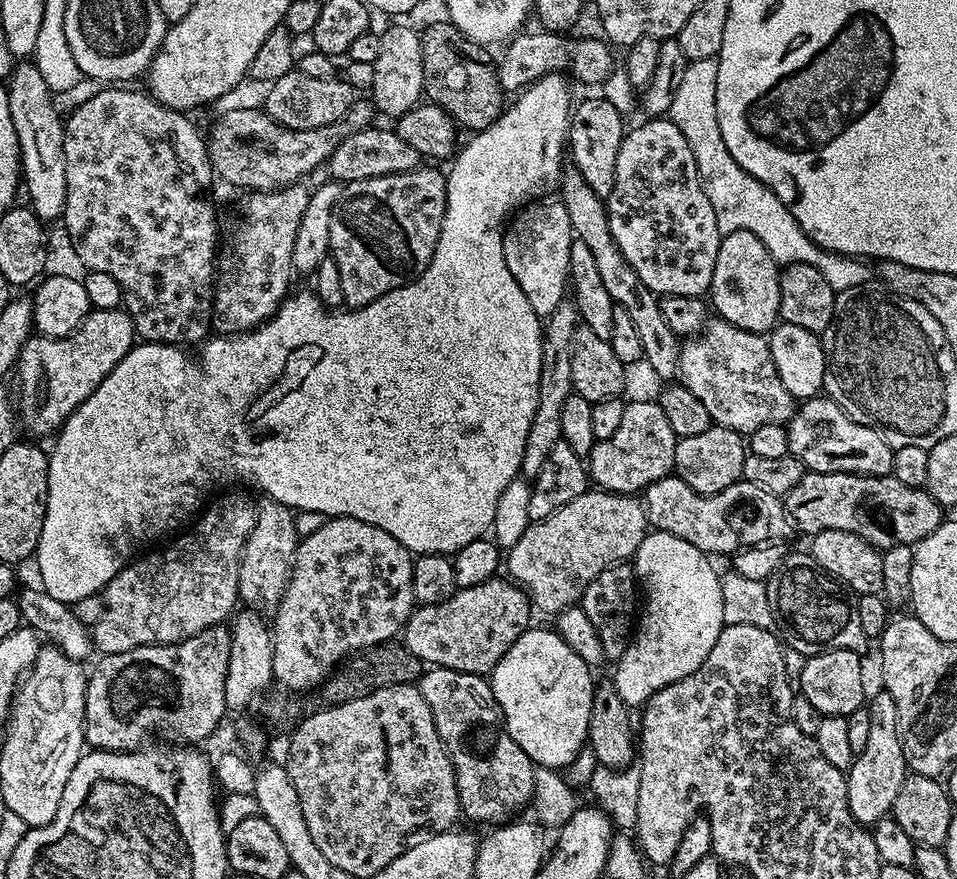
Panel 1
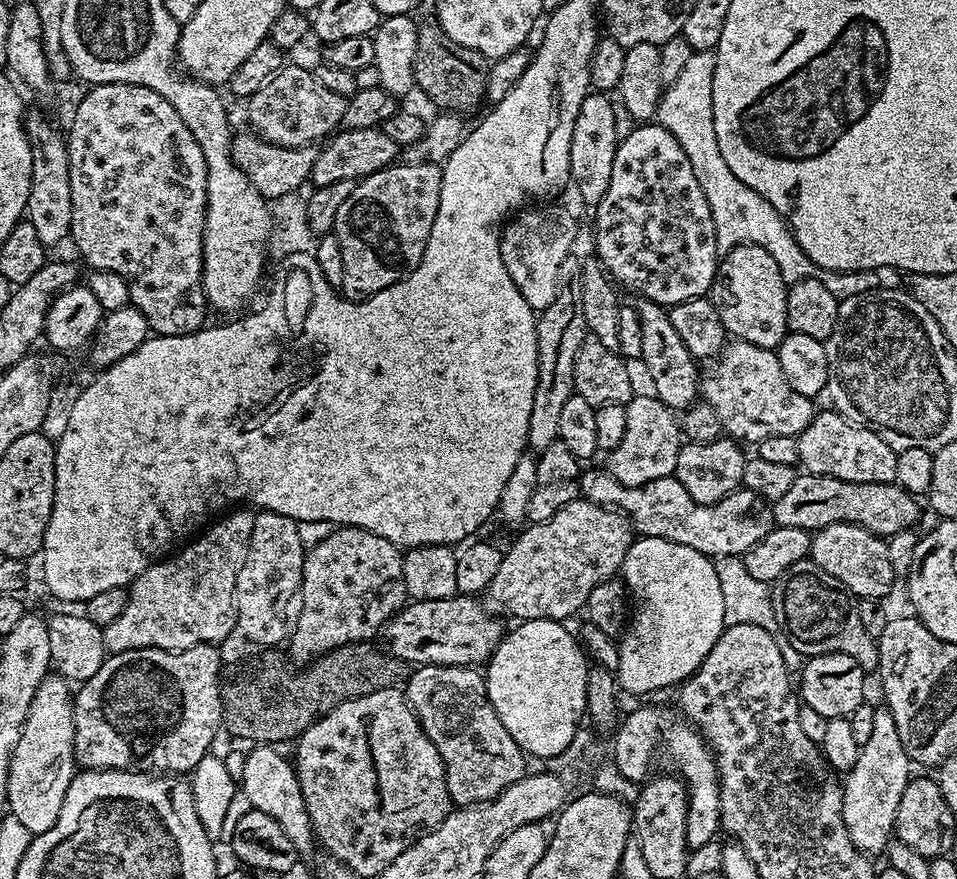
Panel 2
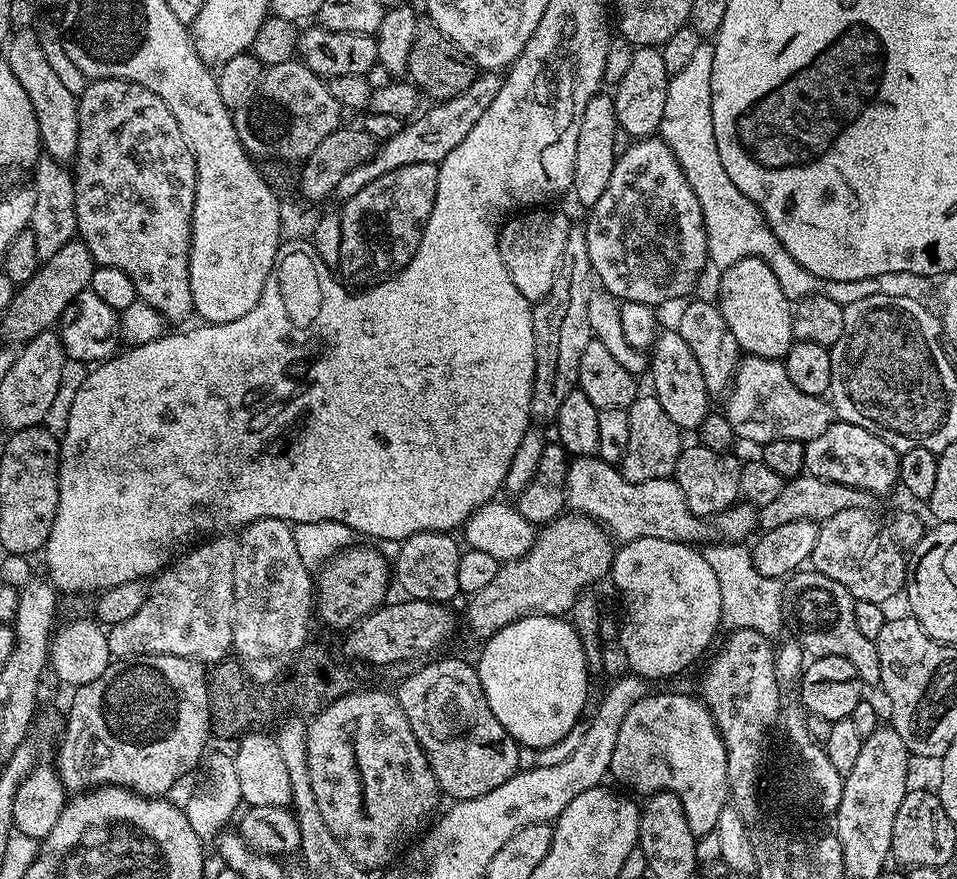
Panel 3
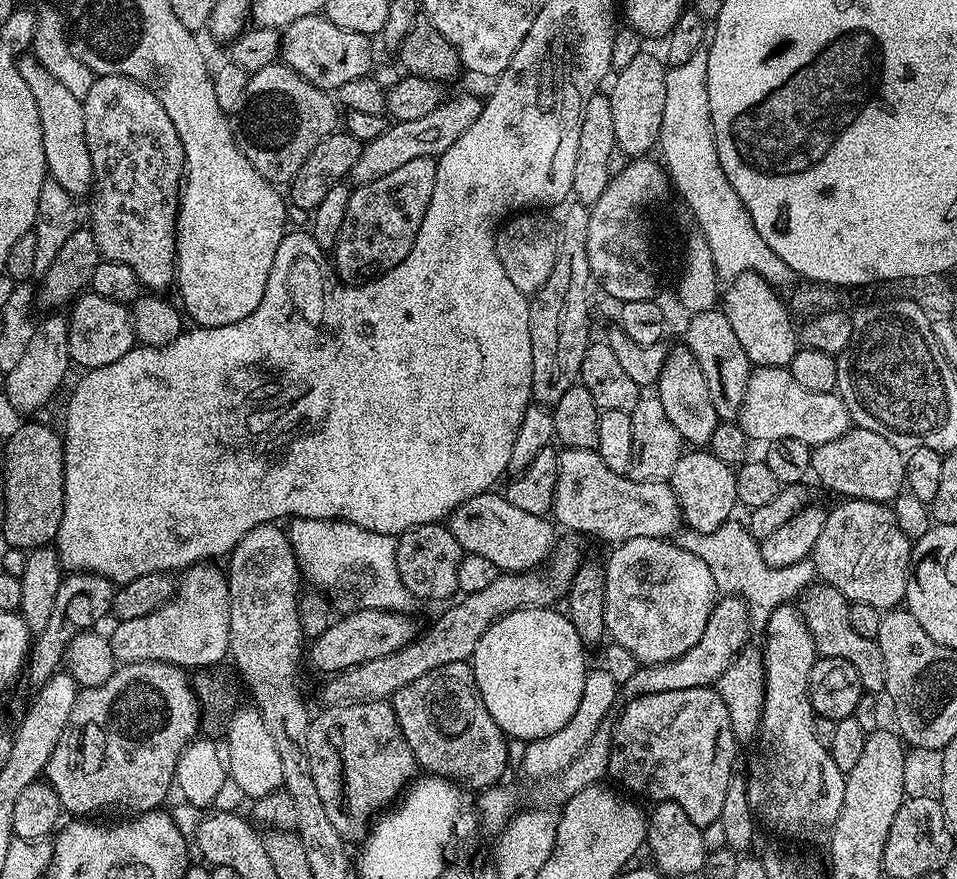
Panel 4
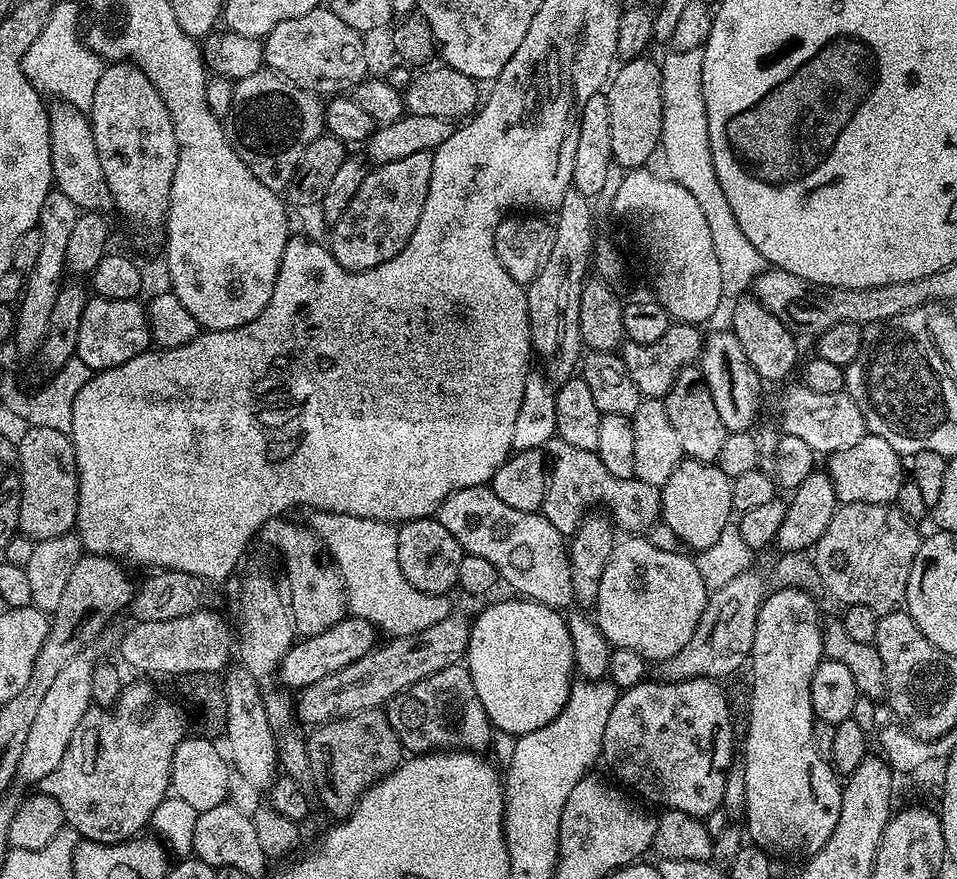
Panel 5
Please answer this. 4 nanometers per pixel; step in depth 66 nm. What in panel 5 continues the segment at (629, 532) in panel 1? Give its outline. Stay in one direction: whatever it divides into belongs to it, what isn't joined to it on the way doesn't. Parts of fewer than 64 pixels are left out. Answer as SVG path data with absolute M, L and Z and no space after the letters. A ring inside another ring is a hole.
M444 615L442 622L413 636L398 636L389 639L387 641L389 644L382 645L383 643L381 643L379 646L373 647L372 651L367 652L362 658L358 658L358 662L350 662L350 666L346 666L334 674L326 674L326 678L314 682L314 686L303 688L299 693L300 700L298 696L294 704L297 721L304 723L305 720L306 723L312 724L311 726L319 726L329 724L332 720L338 720L342 716L353 716L359 712L379 709L381 706L387 705L388 701L394 699L402 690L414 686L414 682L422 682L422 678L430 678L430 674L438 674L438 670L446 670L446 666L461 663L468 655L468 639L472 629L469 617L452 615Z

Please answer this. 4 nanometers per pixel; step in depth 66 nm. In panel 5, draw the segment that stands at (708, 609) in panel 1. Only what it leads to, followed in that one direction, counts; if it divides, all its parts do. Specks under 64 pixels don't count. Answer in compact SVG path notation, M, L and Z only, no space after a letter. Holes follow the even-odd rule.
M624 538L624 541L621 539L614 544L613 553L602 573L594 605L594 619L609 645L634 650L649 662L659 662L678 654L678 650L690 642L702 618L704 607L708 605L710 590L704 584L695 559L683 554L688 555L680 550L671 552L659 549L648 538Z

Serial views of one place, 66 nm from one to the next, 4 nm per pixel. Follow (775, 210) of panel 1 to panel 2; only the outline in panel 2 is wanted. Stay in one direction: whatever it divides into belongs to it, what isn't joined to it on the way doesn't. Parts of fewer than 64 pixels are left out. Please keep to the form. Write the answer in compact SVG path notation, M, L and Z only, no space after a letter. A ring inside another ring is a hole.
M693 52L691 58L682 69L682 74L674 78L674 82L665 87L660 96L660 105L655 119L686 150L686 158L690 158L690 166L694 166L694 178L698 178L698 186L702 186L702 194L706 194L706 202L710 202L710 214L714 218L714 234L716 235L717 253L728 252L739 244L757 244L762 246L778 262L778 270L782 270L785 284L793 284L805 280L808 276L818 277L822 286L830 290L838 298L873 292L881 287L881 273L871 272L831 272L819 266L798 246L788 221L783 220L770 206L762 194L750 190L746 182L734 178L730 174L730 166L726 166L726 158L722 158L722 150L718 150L718 134L714 134L714 70L716 69L716 53Z

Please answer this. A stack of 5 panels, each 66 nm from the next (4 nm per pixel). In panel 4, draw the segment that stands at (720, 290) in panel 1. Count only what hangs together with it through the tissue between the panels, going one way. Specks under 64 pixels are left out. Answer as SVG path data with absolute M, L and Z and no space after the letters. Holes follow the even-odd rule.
M756 272L738 274L725 288L722 311L751 363L758 368L787 368L798 347L798 328L792 325L793 313L785 301L780 301L779 291Z

